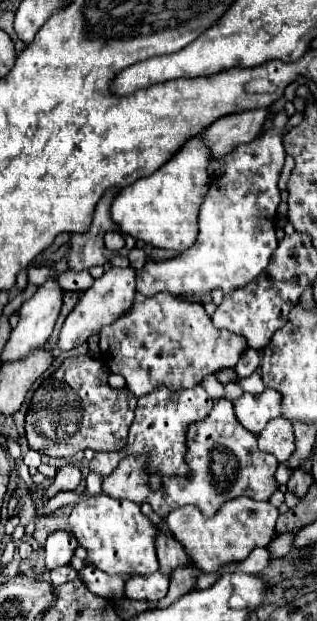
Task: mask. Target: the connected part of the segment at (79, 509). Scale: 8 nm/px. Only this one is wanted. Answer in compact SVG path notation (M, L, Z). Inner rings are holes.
M106 493L78 501L68 517L68 529L88 551L88 561L110 575L150 575L158 571L156 535L158 527L140 511L138 503L114 499Z

